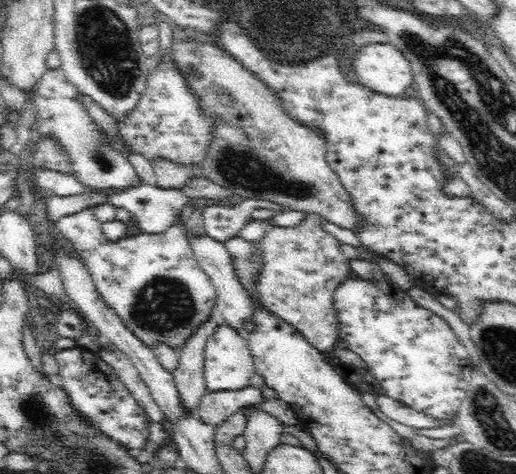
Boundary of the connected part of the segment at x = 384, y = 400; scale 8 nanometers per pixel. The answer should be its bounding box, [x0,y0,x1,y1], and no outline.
[377,396,443,429]

